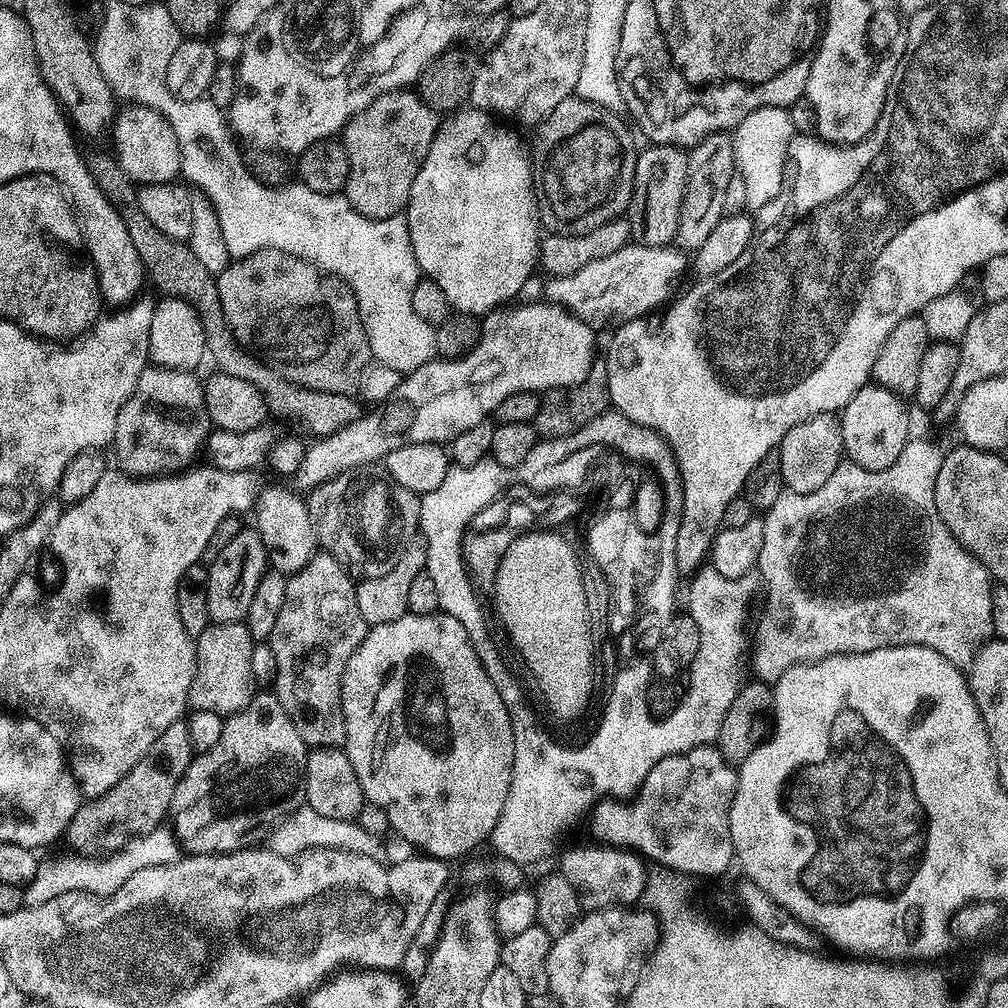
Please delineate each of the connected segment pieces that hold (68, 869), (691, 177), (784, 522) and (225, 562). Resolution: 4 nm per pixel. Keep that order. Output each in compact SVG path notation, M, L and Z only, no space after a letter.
M161 826L154 832L145 832L143 836L135 836L133 840L129 840L124 847L111 853L107 858L81 856L79 854L68 855L72 856L56 856L53 860L41 859L39 861L38 868L42 873L42 880L44 876L45 886L48 887L46 890L48 896L57 896L67 892L89 892L99 896L109 896L114 894L114 890L118 890L118 886L122 886L122 882L126 882L126 878L130 878L130 874L134 874L138 870L146 870L146 866L166 866L170 862L180 859L182 849L175 835L167 827Z
M716 132L688 152L688 181L682 210L678 214L675 247L692 254L702 246L702 242L706 242L706 238L710 238L710 234L714 234L714 226L718 226L718 222L725 217L726 186L735 175L736 155L732 136L728 132Z
M909 439L908 445L898 454L896 461L886 470L871 472L851 462L842 462L826 486L818 486L810 494L794 494L785 491L763 513L764 533L762 534L762 554L758 565L758 575L763 591L768 591L768 601L764 604L764 613L760 616L760 625L756 628L756 641L750 644L750 664L756 671L755 679L769 686L775 685L786 670L796 664L813 664L815 660L824 660L827 656L850 656L858 652L869 652L879 648L894 646L926 646L938 650L957 666L971 664L982 644L993 635L991 624L991 596L994 587L988 571L983 568L969 552L950 534L934 506L934 482L938 482L938 470L942 470L944 452L928 440Z
M252 526L241 527L240 532L234 534L234 538L230 538L230 542L226 542L226 546L222 546L222 554L218 554L218 558L214 558L214 562L207 565L206 606L210 610L212 623L238 624L247 621L250 602L254 599L254 589L258 587L258 582L262 579L268 567L268 552L264 549L260 533Z

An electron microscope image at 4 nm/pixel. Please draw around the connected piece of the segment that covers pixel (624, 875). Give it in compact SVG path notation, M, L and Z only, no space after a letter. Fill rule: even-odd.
M620 846L572 848L560 860L559 875L570 882L580 900L581 909L599 910L617 906L632 906L646 892L645 861L635 851ZM644 863L644 864L643 864Z

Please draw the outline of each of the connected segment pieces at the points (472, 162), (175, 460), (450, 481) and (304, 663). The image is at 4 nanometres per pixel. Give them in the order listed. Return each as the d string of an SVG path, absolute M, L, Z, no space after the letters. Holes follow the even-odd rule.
M464 106L451 113L434 134L434 142L430 142L430 150L418 170L418 178L414 178L414 186L410 186L410 198L406 209L408 229L410 230L410 246L414 250L414 258L418 262L421 273L427 279L438 282L442 294L446 294L449 309L477 318L483 317L489 312L497 311L501 306L515 301L522 282L526 282L526 278L530 278L537 271L540 255L542 225L536 206L536 185L532 182L532 157L525 141L523 144L511 132L511 130L513 131L511 127L508 127L508 129L503 128L503 126L508 127L501 123L499 119L493 118L489 113L480 111L479 108Z
M149 366L142 370L140 381L130 394L127 402L120 407L118 422L114 430L112 444L116 448L116 460L121 469L129 476L151 478L179 474L193 463L196 455L201 455L210 431L210 421L206 402L204 401L204 385L195 371L183 372L169 368Z
M485 458L469 468L452 466L449 467L446 478L442 478L442 486L423 493L420 502L419 531L426 538L428 547L426 570L430 574L430 578L434 578L434 587L438 590L438 602L441 609L448 615L458 618L458 622L462 622L462 626L466 626L466 634L470 634L476 652L484 652L486 642L486 636L480 636L480 628L476 628L478 601L494 598L492 596L494 568L500 562L500 556L504 552L509 552L512 545L516 544L516 540L524 538L524 532L516 532L516 536L512 536L512 532L508 532L508 540L504 540L504 548L500 548L500 544L496 544L496 540L500 540L500 536L496 536L496 532L492 532L492 548L488 548L488 552L492 552L492 556L496 556L496 560L492 560L492 572L472 572L472 568L468 568L468 573L465 574L461 569L462 556L459 553L460 529L463 521L468 520L473 513L479 512L476 504L483 505L492 495L503 492L513 475L513 469L502 466L491 458ZM440 520L444 524L451 524L448 536L440 536Z
M326 551L313 553L306 567L287 577L285 601L278 614L274 630L268 639L276 656L276 678L272 684L275 696L291 716L299 736L309 747L339 747L345 738L345 718L341 708L341 682L346 662L364 641L370 625L359 613L356 584L344 569Z

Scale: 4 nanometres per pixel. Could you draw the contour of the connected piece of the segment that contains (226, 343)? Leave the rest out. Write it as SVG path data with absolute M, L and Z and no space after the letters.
M111 151L87 153L86 159L94 182L98 182L98 190L106 194L110 206L114 206L114 210L118 210L118 214L126 222L126 230L134 242L134 250L138 250L138 258L142 262L150 284L153 284L165 297L184 300L190 306L194 306L202 322L207 355L216 363L215 367L219 371L234 374L234 378L242 378L250 382L250 386L258 386L273 417L293 416L310 428L313 432L311 435L316 438L333 436L335 432L360 417L362 408L355 404L352 396L301 388L299 384L287 380L277 368L265 364L255 352L249 352L243 344L240 344L226 322L226 314L218 298L216 276L200 261L199 254L191 248L193 245L170 238L170 234L162 234L162 230L158 230L158 226L154 226L154 222L150 222L146 214L142 214L142 206L138 202L138 185L126 174L126 170L122 170L122 166Z

